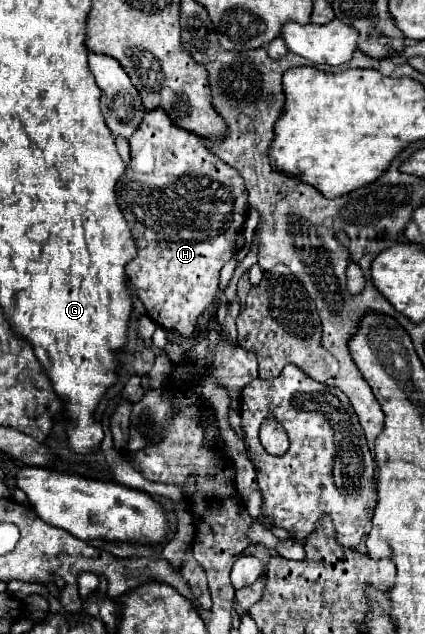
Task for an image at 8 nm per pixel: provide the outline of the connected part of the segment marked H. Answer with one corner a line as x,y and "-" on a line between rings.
162,108
146,110
138,130
130,136
130,166
120,176
118,206
134,234
138,256
126,266
128,280
134,294
146,306
148,316
182,336
192,336
198,318
206,308
214,304
218,292
218,276
226,260
230,260
238,228
244,224
244,212
248,208
246,188
242,176
232,166
226,166
214,156
202,142
202,138
178,128

